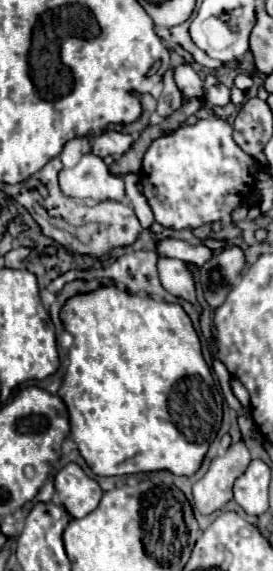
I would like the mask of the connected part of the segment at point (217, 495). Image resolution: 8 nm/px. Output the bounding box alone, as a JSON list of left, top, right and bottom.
[193,440,251,514]

